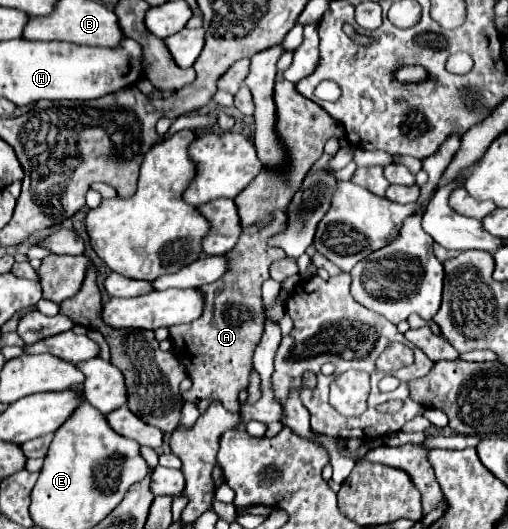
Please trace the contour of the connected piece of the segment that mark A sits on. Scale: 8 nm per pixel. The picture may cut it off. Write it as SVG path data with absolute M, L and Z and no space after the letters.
M286 209L274 215L270 227L246 227L230 255L230 271L206 287L200 287L206 299L206 311L188 325L170 327L172 349L180 361L186 363L186 373L192 379L192 387L182 395L184 401L192 401L204 413L212 401L222 401L228 411L238 411L238 393L248 387L248 375L252 369L252 353L264 331L262 311L262 283L270 277L268 267L272 259L270 237L286 227Z

